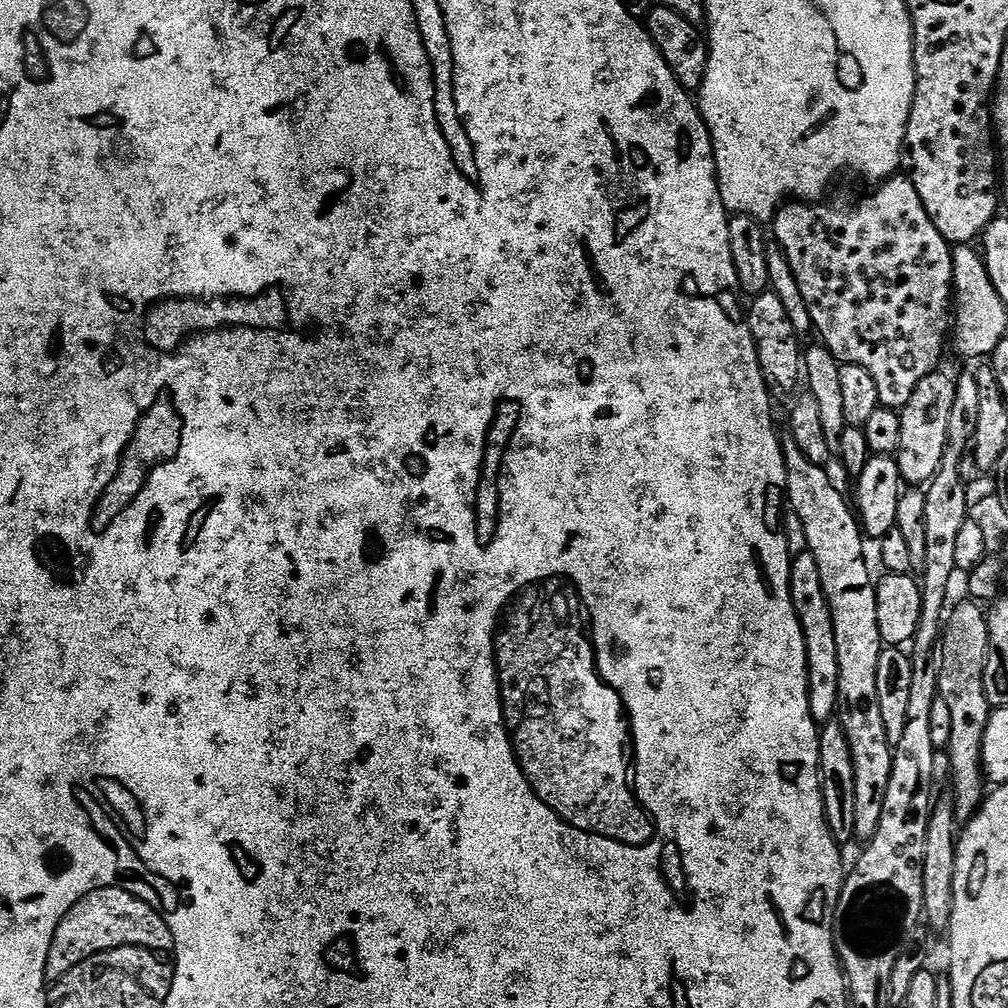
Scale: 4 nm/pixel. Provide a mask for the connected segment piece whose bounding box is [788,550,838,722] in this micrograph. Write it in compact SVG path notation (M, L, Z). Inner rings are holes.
M800 550L792 556L792 569L789 572L788 589L792 595L792 605L796 611L798 622L802 626L802 634L806 642L806 658L808 659L808 702L812 716L818 722L833 719L836 710L836 683L838 682L838 658L834 646L834 630L832 615L822 590L822 582L818 574L818 562L807 550Z

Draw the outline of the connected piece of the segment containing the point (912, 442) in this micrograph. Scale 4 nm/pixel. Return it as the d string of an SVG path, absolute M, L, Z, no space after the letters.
M944 370L931 372L926 378L918 382L914 394L899 409L900 414L900 437L894 453L897 468L900 471L901 481L908 486L924 486L931 481L940 469L940 463L944 460L944 451L948 448L948 422L952 413L952 403L948 400L948 383L953 380L949 373Z

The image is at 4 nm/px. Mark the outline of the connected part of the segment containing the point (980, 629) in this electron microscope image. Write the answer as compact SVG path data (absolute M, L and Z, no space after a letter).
M971 599L961 604L951 605L938 641L938 659L935 661L936 691L939 703L949 712L950 738L946 745L948 768L952 771L950 796L955 805L955 819L960 822L971 820L986 795L986 781L980 766L980 746L984 737L984 727L988 724L990 705L984 693L984 655L988 653L988 618L985 609L979 608Z

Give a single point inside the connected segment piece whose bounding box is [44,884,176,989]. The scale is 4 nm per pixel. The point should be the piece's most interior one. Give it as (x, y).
(109, 916)

